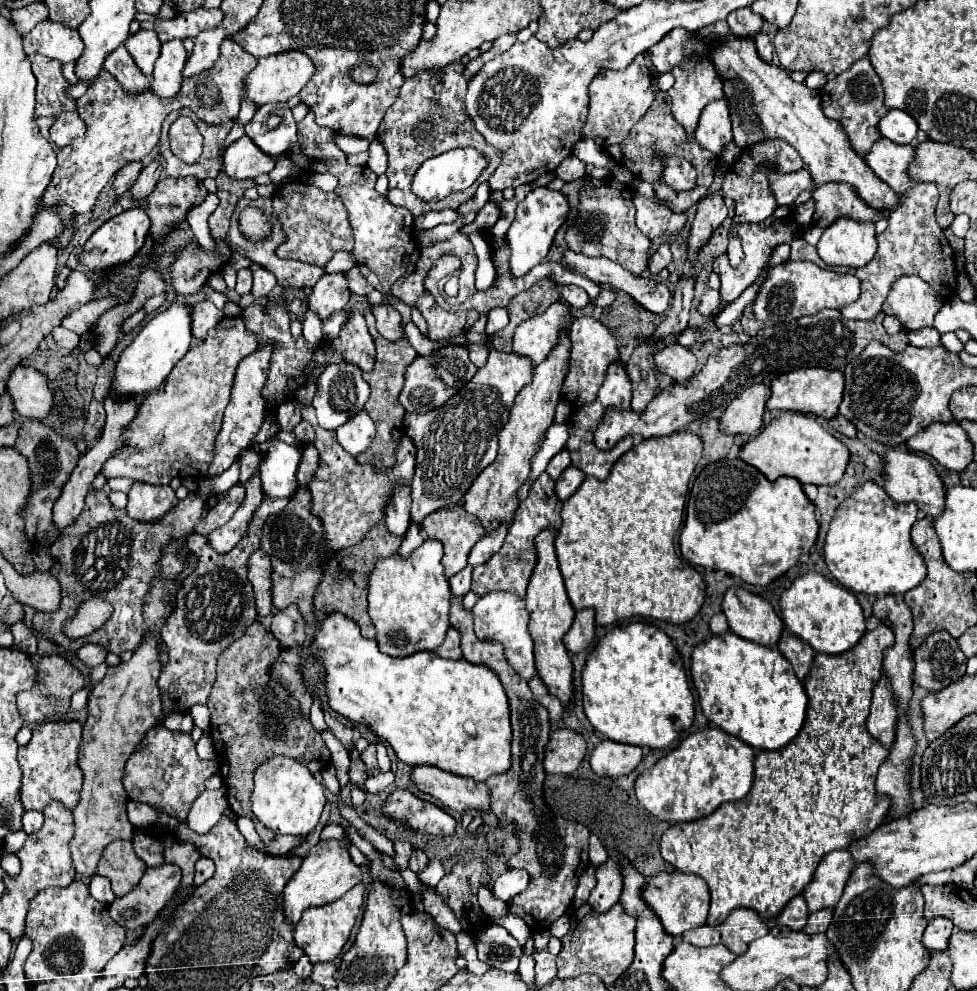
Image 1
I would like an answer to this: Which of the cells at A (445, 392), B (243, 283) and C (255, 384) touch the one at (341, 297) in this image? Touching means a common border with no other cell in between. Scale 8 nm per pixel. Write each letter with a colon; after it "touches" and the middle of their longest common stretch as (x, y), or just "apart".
A: apart
B: apart
C: apart

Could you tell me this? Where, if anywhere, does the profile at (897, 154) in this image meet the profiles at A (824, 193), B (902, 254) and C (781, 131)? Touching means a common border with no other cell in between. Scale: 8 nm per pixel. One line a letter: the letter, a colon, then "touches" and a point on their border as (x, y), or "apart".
A: apart
B: touches (910, 188)
C: touches (879, 177)

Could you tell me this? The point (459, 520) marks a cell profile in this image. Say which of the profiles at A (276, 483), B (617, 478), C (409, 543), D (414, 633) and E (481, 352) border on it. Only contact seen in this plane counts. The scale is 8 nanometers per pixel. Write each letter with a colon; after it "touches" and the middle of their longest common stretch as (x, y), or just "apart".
A: apart
B: apart
C: touches (422, 532)
D: touches (443, 554)
E: apart

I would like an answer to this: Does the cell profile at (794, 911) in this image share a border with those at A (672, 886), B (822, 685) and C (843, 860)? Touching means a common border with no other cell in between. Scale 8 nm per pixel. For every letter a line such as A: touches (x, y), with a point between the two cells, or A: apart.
A: apart
B: touches (787, 904)
C: touches (806, 903)

